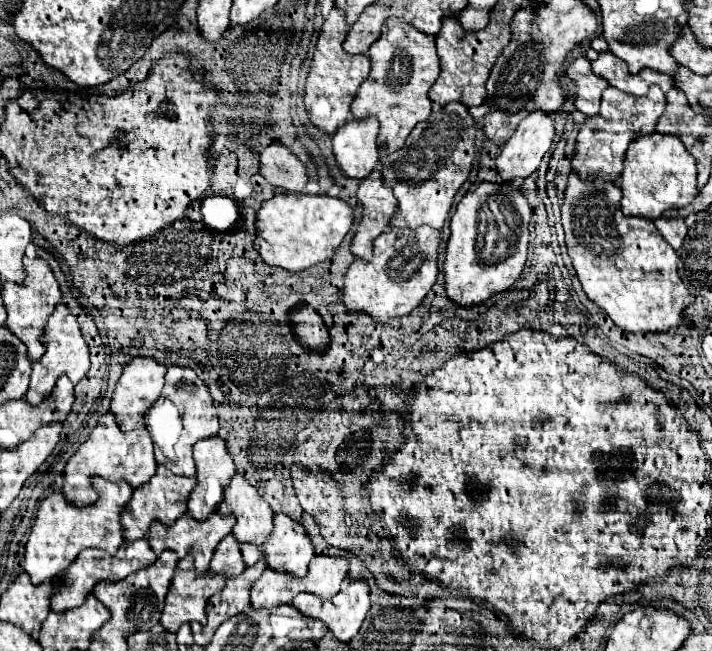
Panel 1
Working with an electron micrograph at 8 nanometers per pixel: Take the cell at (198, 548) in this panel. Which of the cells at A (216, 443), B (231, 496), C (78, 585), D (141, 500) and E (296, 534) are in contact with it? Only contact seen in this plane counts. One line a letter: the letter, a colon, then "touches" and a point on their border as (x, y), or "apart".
A: touches (199, 519)
B: touches (228, 514)
C: touches (150, 546)
D: touches (164, 523)
E: apart

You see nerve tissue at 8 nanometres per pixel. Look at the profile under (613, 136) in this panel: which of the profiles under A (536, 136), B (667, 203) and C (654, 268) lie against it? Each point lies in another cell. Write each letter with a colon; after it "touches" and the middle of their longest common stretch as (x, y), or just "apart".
A: apart
B: touches (626, 151)
C: touches (592, 179)

